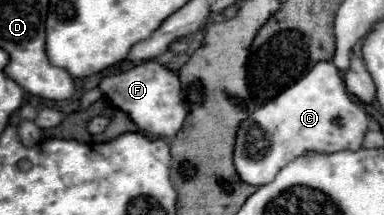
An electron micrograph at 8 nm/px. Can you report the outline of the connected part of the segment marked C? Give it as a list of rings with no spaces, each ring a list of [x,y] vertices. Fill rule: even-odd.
[[[318,62],[302,80],[254,110],[240,124],[233,152],[234,166],[246,184],[262,186],[272,182],[286,164],[308,150],[358,150],[366,128],[368,116],[364,108],[348,96],[338,68],[332,62]]]

